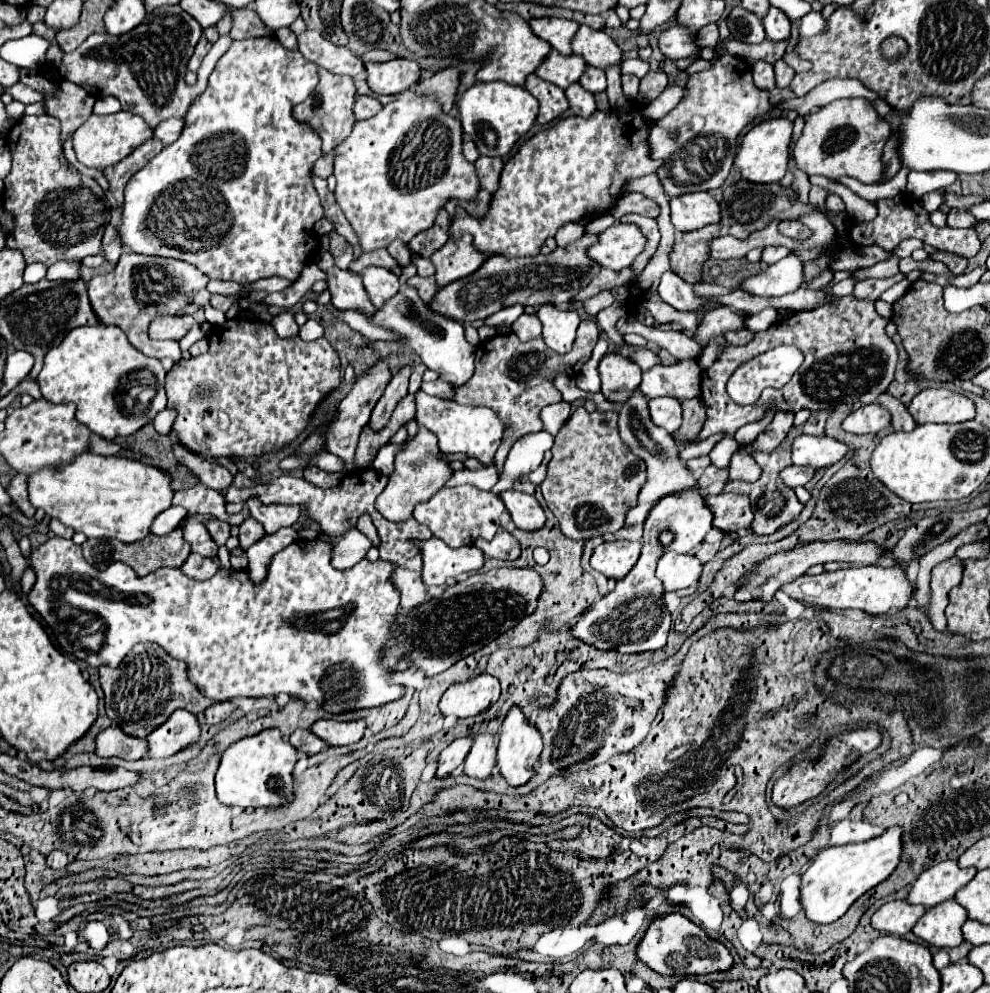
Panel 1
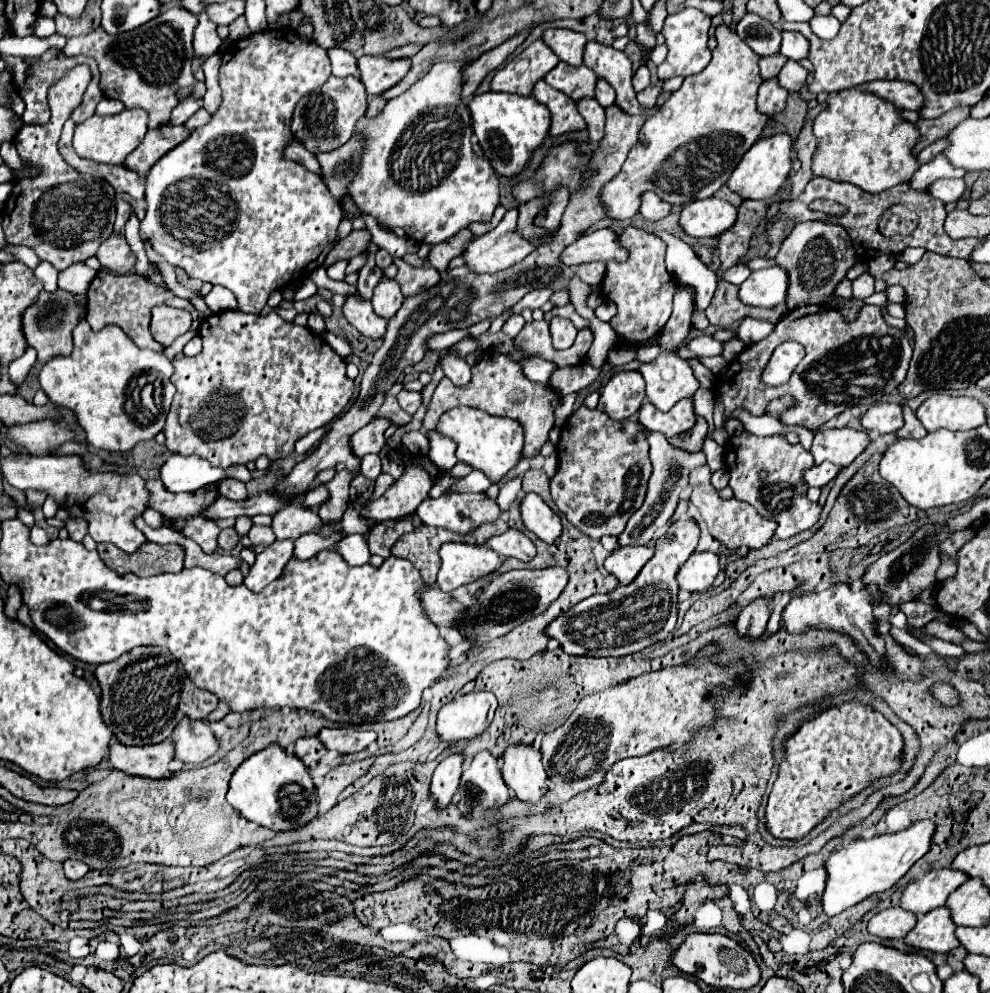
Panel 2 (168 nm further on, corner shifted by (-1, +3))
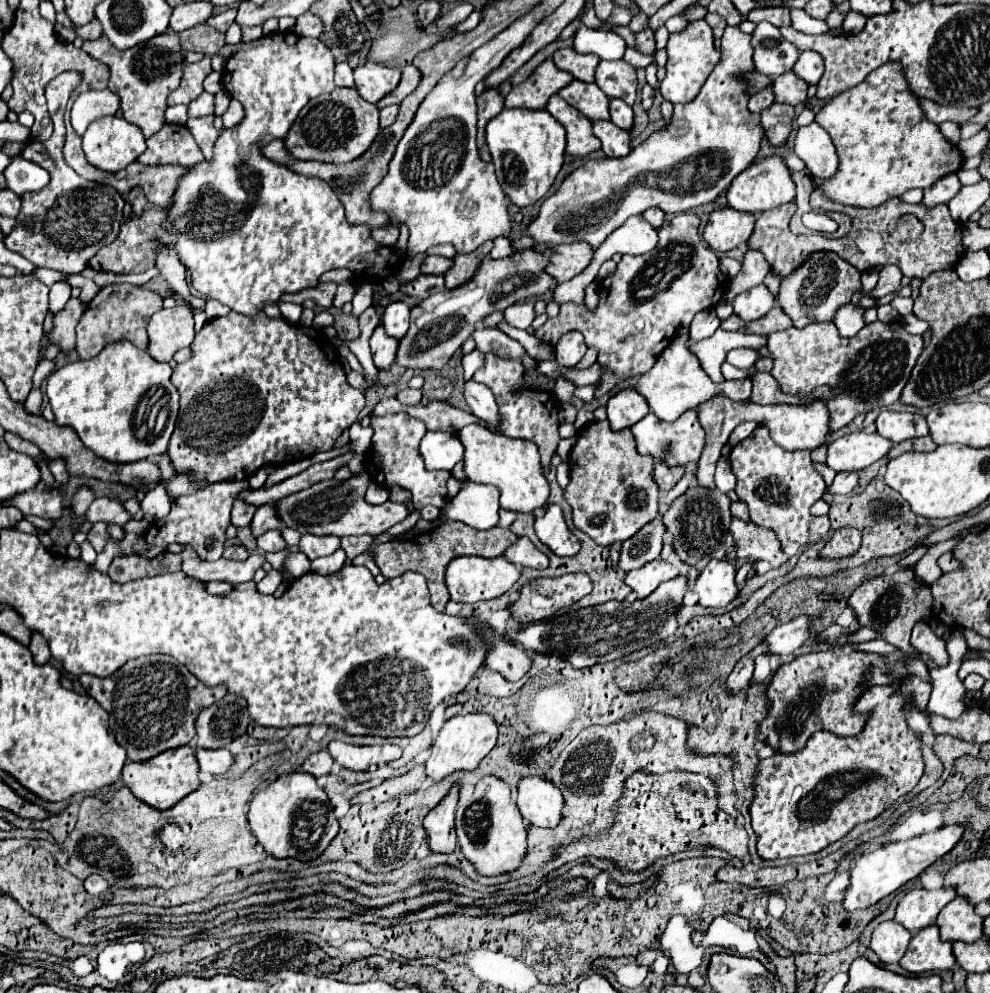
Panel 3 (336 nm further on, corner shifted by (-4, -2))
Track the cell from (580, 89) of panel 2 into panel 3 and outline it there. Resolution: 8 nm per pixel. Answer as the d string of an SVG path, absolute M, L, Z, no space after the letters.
M573 81L571 85L559 91L559 97L563 97L569 105L573 105L591 121L609 121L609 97L601 93L601 89L595 83Z

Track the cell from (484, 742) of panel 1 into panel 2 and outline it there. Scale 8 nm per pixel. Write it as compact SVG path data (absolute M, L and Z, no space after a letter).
M480 752L470 762L470 768L464 770L456 802L462 814L480 816L486 808L496 808L506 804L510 790L502 780L498 760L490 752Z

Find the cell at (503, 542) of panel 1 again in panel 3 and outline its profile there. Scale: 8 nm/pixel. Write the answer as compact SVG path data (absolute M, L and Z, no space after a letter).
M519 537L517 545L511 545L505 551L505 557L519 565L519 567L533 567L533 569L545 569L549 565L549 559L545 553L541 553L531 541L529 537Z

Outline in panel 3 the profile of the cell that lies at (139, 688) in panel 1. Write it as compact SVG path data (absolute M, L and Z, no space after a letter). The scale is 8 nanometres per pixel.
M169 655L137 657L127 661L125 667L111 677L99 679L93 675L81 675L79 683L87 695L101 703L109 713L111 731L117 743L125 747L129 761L147 761L167 749L187 745L195 737L195 719L199 711L217 703L227 693L225 685L203 685L185 665Z

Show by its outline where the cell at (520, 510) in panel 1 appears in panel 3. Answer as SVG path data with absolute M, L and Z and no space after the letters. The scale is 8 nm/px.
M549 505L541 519L535 519L535 533L555 555L573 557L579 553L581 543L569 531L559 505Z

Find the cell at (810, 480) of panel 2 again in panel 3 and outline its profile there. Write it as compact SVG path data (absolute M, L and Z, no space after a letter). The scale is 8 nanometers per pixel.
M839 473L831 485L831 493L849 495L859 483L859 473Z

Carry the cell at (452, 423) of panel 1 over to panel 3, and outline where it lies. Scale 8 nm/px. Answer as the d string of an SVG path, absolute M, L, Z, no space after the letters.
M471 423L457 433L459 441L465 445L465 473L471 481L481 481L499 487L501 507L515 513L533 513L547 505L551 487L545 479L541 467L537 445L523 439L511 439L505 435L495 435L483 425Z

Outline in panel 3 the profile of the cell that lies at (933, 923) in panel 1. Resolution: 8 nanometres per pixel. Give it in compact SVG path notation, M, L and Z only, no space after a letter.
M929 925L921 929L909 943L907 953L899 961L899 965L915 975L945 971L955 965L951 943L939 939L937 925Z

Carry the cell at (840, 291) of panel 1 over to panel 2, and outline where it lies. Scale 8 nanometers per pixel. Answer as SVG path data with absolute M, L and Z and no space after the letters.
M864 272L856 280L852 280L852 294L858 300L864 300L874 294L874 276L870 272Z

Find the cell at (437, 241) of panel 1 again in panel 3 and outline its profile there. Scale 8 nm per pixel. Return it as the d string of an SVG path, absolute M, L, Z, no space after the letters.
M487 241L473 253L455 255L453 267L445 273L447 289L457 289L457 285L465 285L465 281L469 281L469 277L473 277L473 273L477 271L477 265L481 265L481 261L491 253L491 249L493 249L493 243Z

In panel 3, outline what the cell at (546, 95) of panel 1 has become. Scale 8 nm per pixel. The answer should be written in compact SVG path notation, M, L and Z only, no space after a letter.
M553 95L547 103L547 111L565 127L567 131L567 153L575 157L585 157L601 149L601 141L593 135L593 123L567 105L559 95Z

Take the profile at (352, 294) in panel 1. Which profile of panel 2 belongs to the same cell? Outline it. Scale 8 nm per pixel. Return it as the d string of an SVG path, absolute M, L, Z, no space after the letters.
M348 294L342 306L344 318L364 336L382 338L386 332L386 320L382 320L374 310L370 300L362 300L358 294Z

